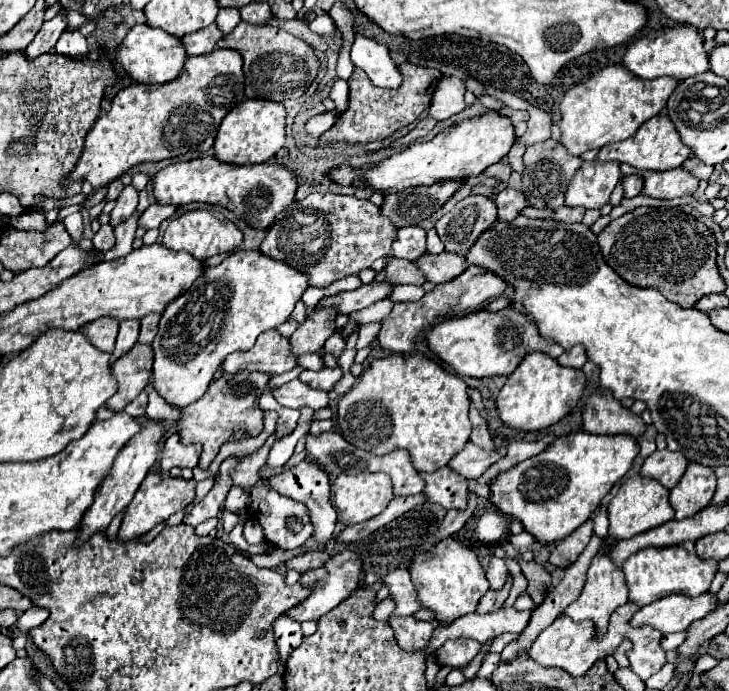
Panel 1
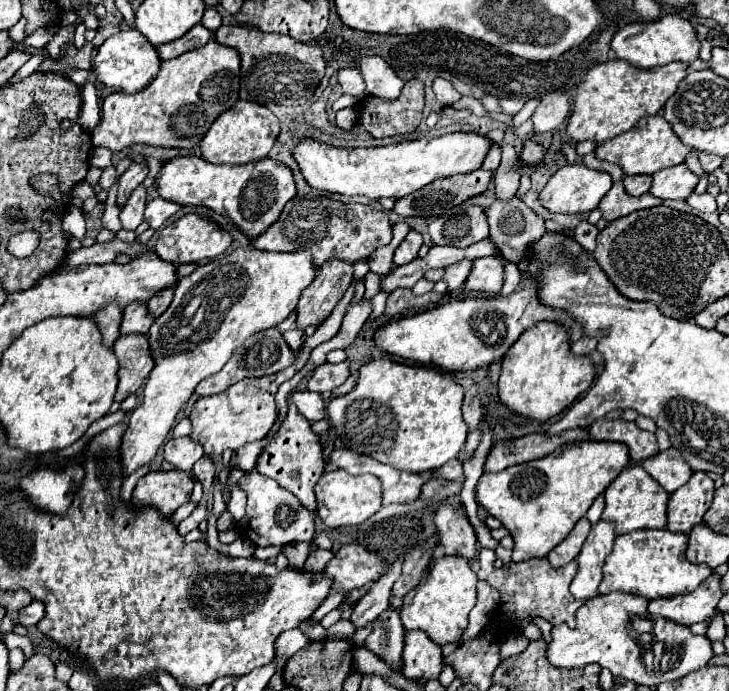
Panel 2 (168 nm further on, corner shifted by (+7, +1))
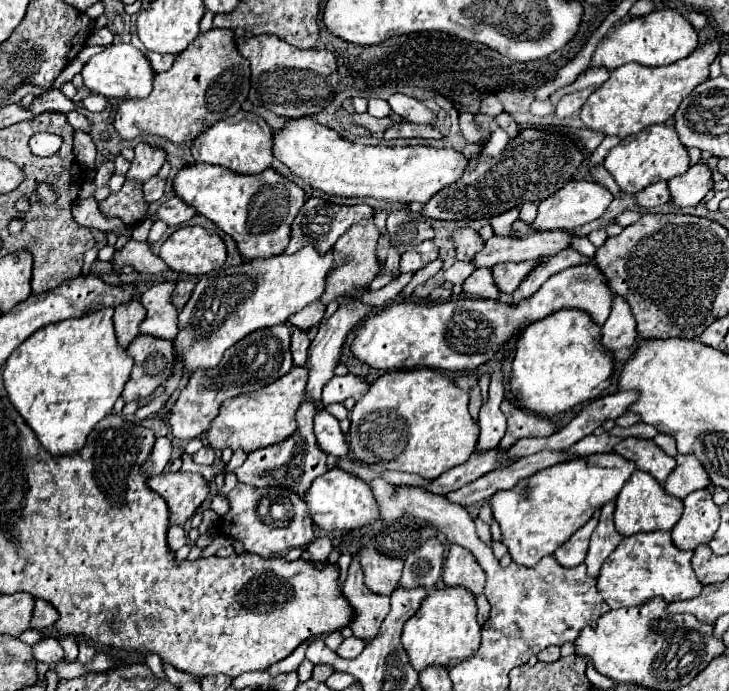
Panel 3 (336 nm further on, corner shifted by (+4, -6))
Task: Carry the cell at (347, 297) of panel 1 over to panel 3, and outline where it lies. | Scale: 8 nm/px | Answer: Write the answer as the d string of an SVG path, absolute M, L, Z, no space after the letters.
M537 232L525 238L493 236L485 242L485 248L471 260L475 268L493 268L501 262L525 262L541 256L555 254L569 246L569 232Z

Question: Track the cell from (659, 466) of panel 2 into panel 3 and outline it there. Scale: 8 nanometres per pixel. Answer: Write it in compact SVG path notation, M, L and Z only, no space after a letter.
M677 454L675 460L677 466L673 468L673 472L667 476L663 484L663 490L667 494L683 500L697 488L707 488L711 484L705 468L699 464L699 460L693 454L685 454L685 456Z

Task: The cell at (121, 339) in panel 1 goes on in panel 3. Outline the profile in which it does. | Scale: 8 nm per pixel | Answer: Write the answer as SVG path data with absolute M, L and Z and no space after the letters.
M163 282L151 286L145 294L141 294L139 302L147 310L147 316L139 326L141 334L167 340L173 340L177 336L177 308L171 304L173 288L175 284Z

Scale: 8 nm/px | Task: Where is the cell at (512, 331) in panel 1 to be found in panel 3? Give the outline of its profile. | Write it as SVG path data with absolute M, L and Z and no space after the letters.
M585 264L551 276L533 296L517 304L473 298L451 298L441 304L399 302L367 318L363 328L357 332L351 350L361 362L381 370L433 368L447 372L471 372L489 362L501 346L519 334L527 324L543 320L557 310L583 310L597 326L603 326L609 316L611 296L613 294L605 286L603 274L593 264Z

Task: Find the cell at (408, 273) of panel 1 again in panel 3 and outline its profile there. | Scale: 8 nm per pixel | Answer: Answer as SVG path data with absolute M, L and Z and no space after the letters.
M455 262L451 268L445 270L443 278L445 282L451 282L451 284L463 284L465 278L469 276L469 272L473 272L475 268L471 264L465 264L465 262Z

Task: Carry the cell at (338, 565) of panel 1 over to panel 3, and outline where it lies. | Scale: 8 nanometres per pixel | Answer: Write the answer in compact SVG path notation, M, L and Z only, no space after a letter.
M361 548L359 550L359 564L365 574L365 586L381 596L391 596L401 578L403 562L395 558L387 558L379 554L373 548Z

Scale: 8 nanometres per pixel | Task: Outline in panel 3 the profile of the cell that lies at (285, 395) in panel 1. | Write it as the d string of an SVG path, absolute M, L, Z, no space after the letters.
M325 408L317 410L317 414L315 414L315 436L317 436L317 444L331 456L347 454L347 444L341 434L339 420L335 416L331 416Z

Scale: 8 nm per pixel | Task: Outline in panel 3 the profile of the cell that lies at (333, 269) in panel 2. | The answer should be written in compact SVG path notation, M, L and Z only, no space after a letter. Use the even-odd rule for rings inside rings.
M363 220L355 226L351 226L333 246L333 260L335 266L331 268L329 276L327 276L327 286L325 292L321 294L319 302L321 304L331 304L337 298L349 298L353 296L357 290L369 286L373 282L373 278L379 274L379 262L375 258L375 250L377 250L377 240L379 240L379 230L375 228L373 220ZM345 258L349 258L349 262L345 262Z

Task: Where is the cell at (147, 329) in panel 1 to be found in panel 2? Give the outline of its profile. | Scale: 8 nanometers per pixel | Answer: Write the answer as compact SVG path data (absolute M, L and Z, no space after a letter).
M172 285L172 287L166 287L166 289L162 289L162 291L158 291L158 293L148 301L150 313L154 313L156 317L158 317L160 313L164 313L164 311L168 309L168 305L172 303L172 297L174 297L174 285Z

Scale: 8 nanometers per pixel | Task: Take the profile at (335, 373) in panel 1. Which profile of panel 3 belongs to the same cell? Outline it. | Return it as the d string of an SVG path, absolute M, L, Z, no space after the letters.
M347 374L347 376L333 376L329 384L323 388L323 406L333 404L333 402L343 402L349 396L363 394L367 390L367 384L359 376Z

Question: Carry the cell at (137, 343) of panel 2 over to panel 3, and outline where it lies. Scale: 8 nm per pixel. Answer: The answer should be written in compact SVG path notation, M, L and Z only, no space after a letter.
M141 334L129 344L127 352L135 360L135 366L121 398L125 402L143 400L171 376L173 342Z

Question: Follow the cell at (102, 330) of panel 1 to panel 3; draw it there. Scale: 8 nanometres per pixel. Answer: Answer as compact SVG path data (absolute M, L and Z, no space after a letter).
M131 300L115 308L113 322L119 346L123 348L129 346L129 342L139 334L139 324L143 318L145 318L145 308L139 304L139 300Z

